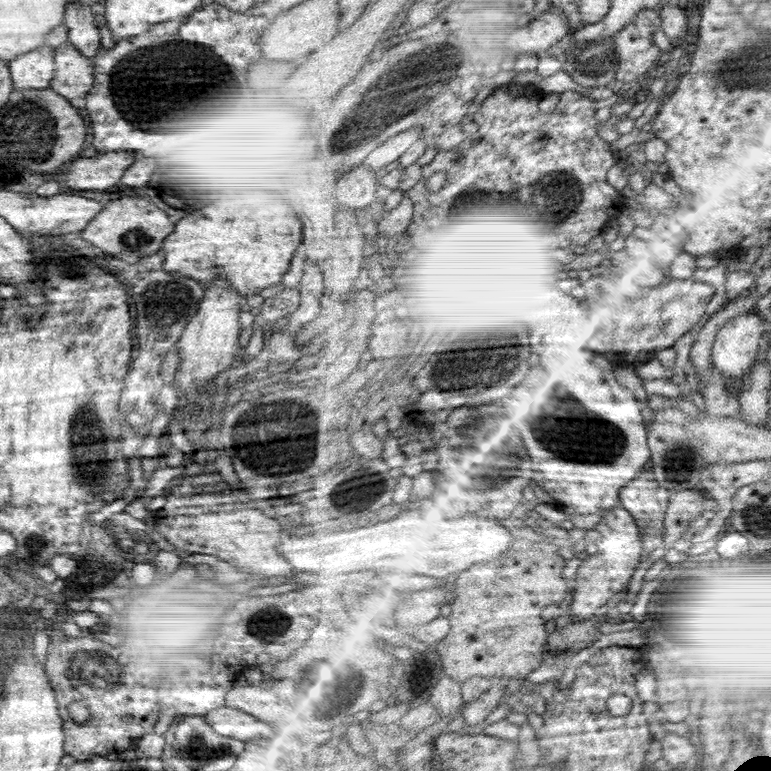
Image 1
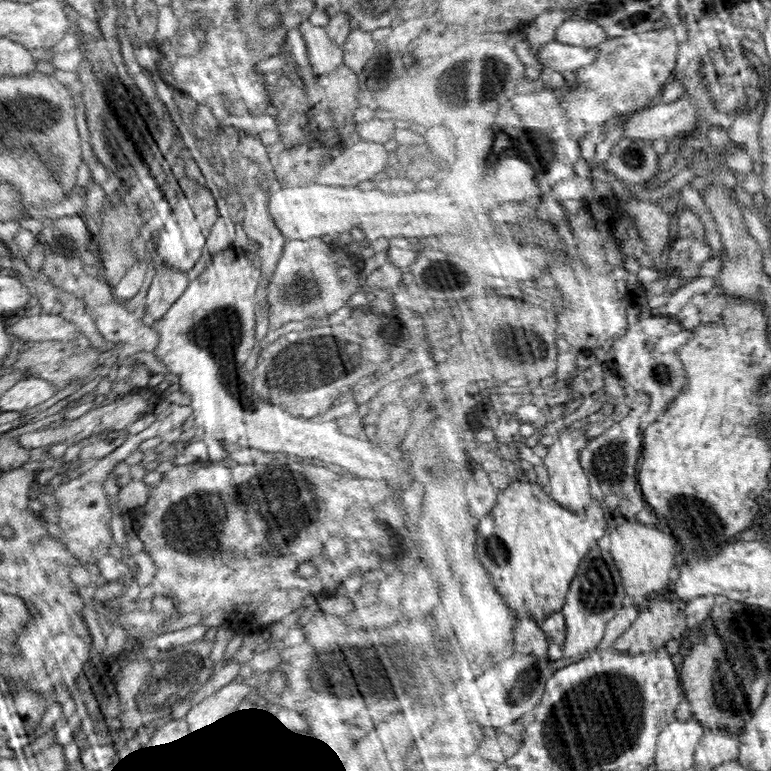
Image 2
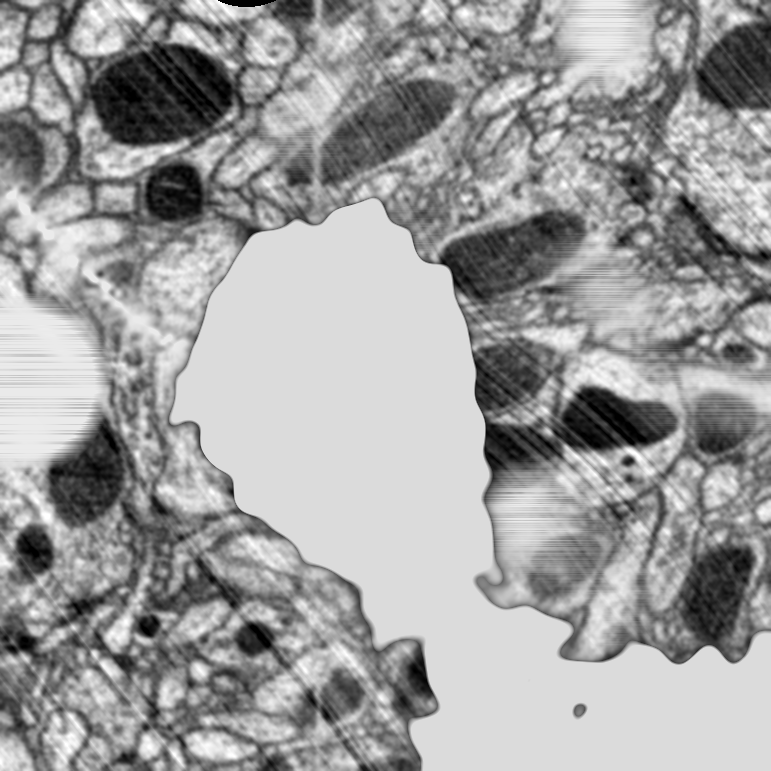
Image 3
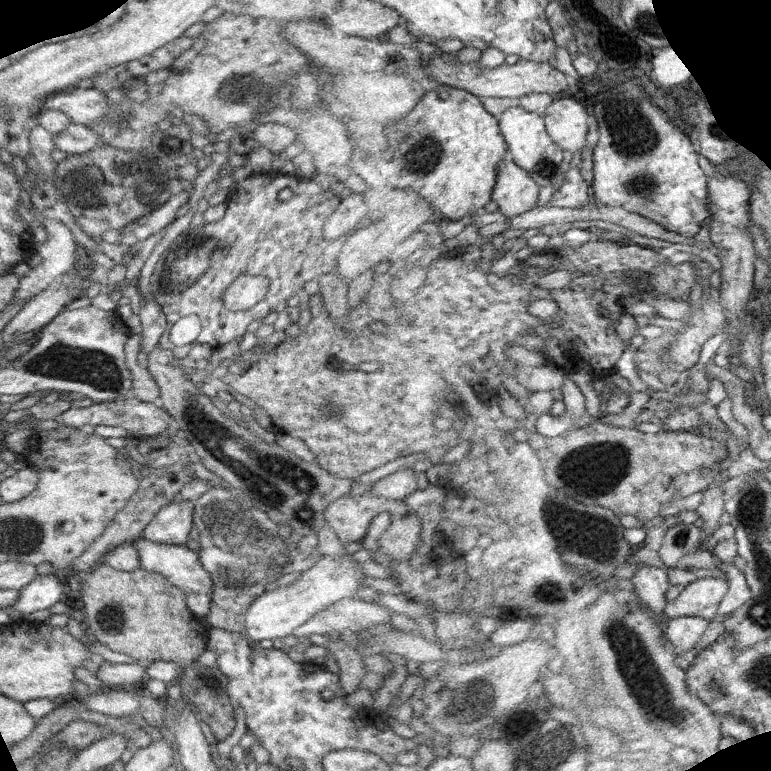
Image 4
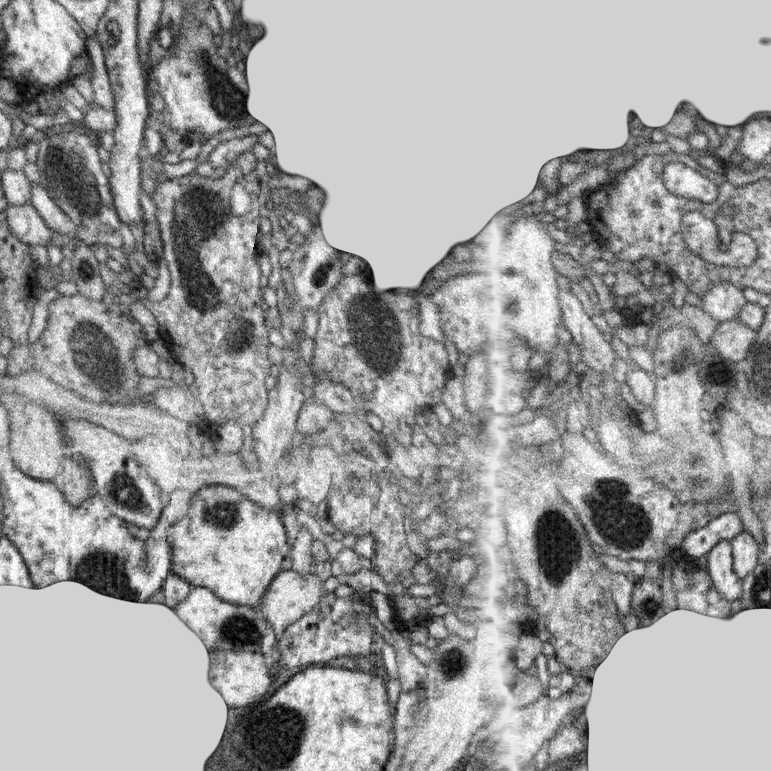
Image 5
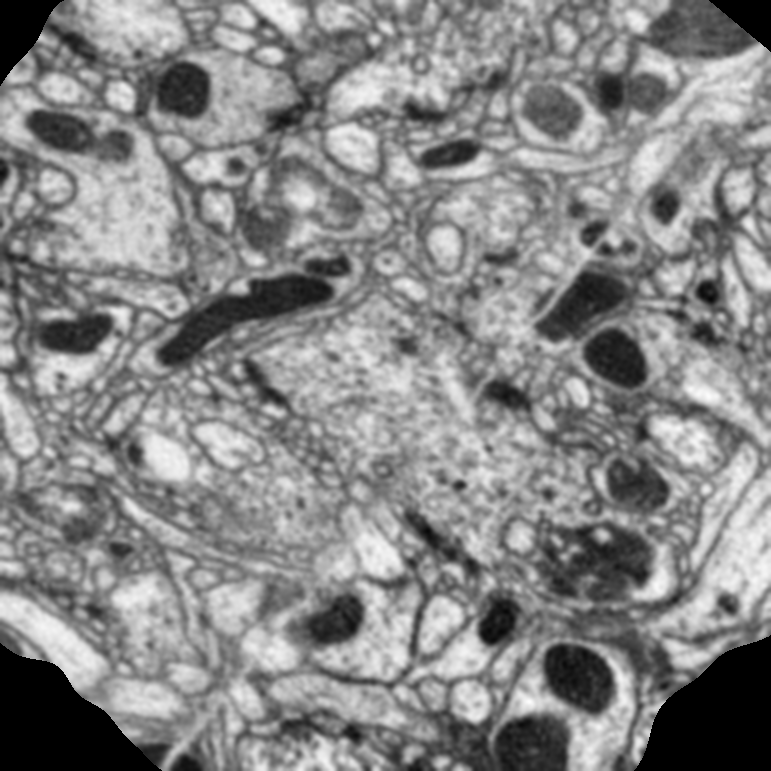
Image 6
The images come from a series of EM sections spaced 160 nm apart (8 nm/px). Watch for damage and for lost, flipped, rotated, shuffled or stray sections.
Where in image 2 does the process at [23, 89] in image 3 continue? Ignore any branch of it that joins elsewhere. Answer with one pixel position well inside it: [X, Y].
[717, 747]

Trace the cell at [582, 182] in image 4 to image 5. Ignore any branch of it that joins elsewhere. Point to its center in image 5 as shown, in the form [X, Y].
[319, 637]

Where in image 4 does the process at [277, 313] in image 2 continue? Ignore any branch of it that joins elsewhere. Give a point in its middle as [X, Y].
[350, 517]

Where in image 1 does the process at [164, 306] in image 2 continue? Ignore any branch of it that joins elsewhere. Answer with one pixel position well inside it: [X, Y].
[645, 501]

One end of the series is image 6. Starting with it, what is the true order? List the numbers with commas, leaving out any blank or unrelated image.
6, 4, 5, 2, 1, 3

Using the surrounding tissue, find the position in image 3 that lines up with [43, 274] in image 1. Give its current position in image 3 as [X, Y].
[21, 292]

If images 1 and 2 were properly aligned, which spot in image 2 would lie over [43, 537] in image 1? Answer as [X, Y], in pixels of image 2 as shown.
[749, 294]

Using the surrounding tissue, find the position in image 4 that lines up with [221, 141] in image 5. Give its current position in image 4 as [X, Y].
[131, 348]

